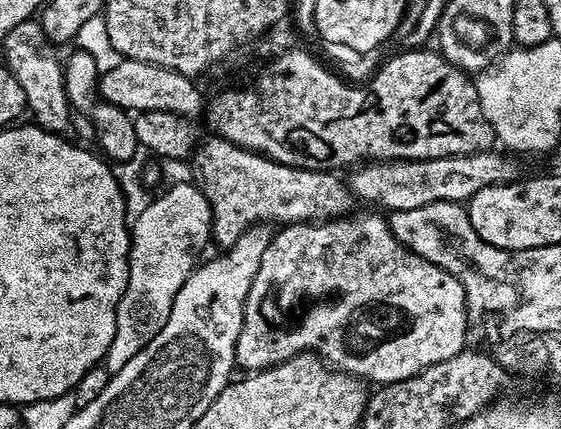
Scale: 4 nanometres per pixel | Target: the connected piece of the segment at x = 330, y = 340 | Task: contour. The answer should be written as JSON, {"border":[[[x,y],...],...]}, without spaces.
{"border":[[[359,214],[343,216],[342,219],[322,220],[318,223],[286,224],[272,236],[269,248],[265,249],[265,253],[262,254],[261,267],[257,277],[254,278],[253,285],[250,286],[249,296],[246,297],[241,333],[235,350],[236,368],[244,367],[244,372],[254,373],[265,367],[284,363],[294,355],[314,353],[337,371],[355,375],[358,379],[371,385],[382,385],[405,381],[416,375],[418,371],[424,371],[429,365],[445,361],[464,350],[465,344],[468,342],[467,302],[461,281],[457,281],[457,277],[453,277],[445,269],[425,261],[419,254],[413,253],[403,243],[397,241],[384,216],[381,218],[377,215]]]}

